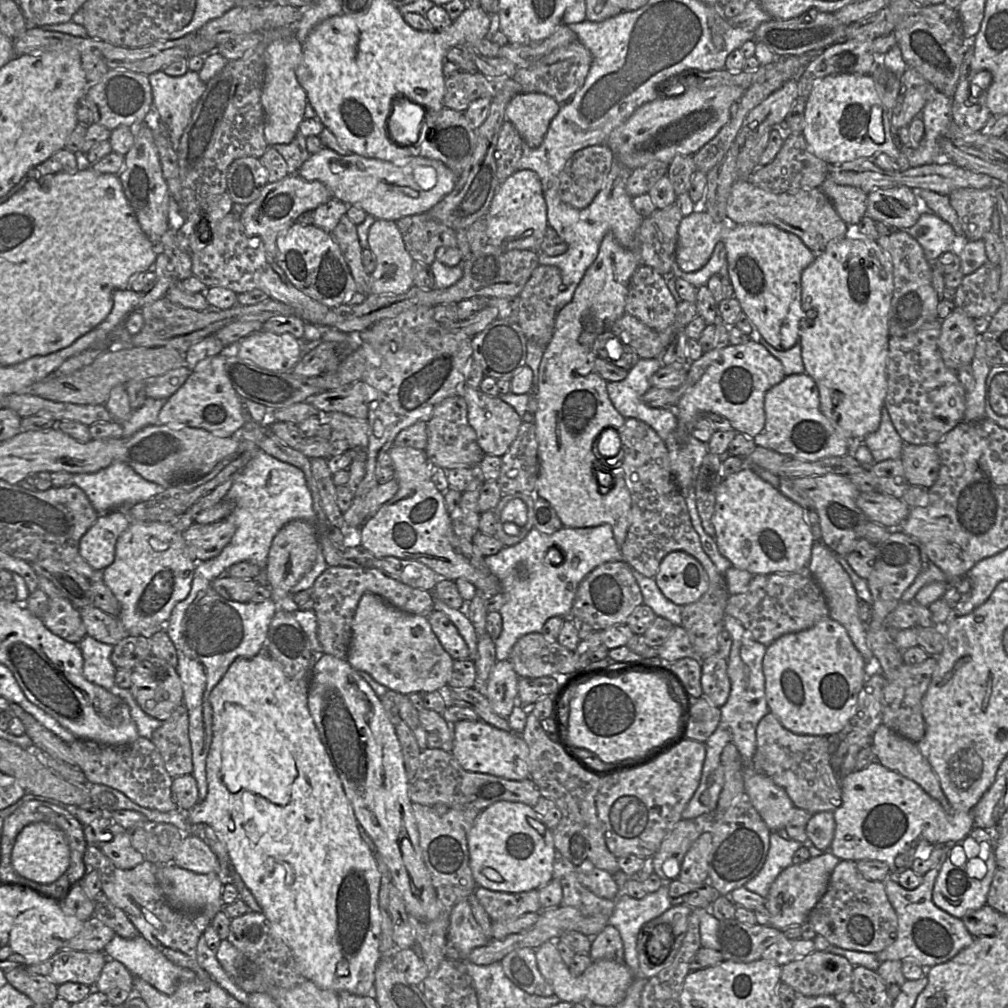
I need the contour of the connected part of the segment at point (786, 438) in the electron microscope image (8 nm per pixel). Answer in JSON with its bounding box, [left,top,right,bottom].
[764,373,857,461]

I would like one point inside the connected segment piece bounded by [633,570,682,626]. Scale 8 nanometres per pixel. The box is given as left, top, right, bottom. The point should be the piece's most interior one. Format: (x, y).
(652, 596)

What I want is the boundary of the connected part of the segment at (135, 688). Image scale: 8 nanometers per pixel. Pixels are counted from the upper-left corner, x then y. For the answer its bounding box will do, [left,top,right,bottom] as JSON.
[131,655,183,720]

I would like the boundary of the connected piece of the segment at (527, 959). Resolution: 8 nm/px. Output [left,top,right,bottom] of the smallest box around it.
[500,947,554,997]

